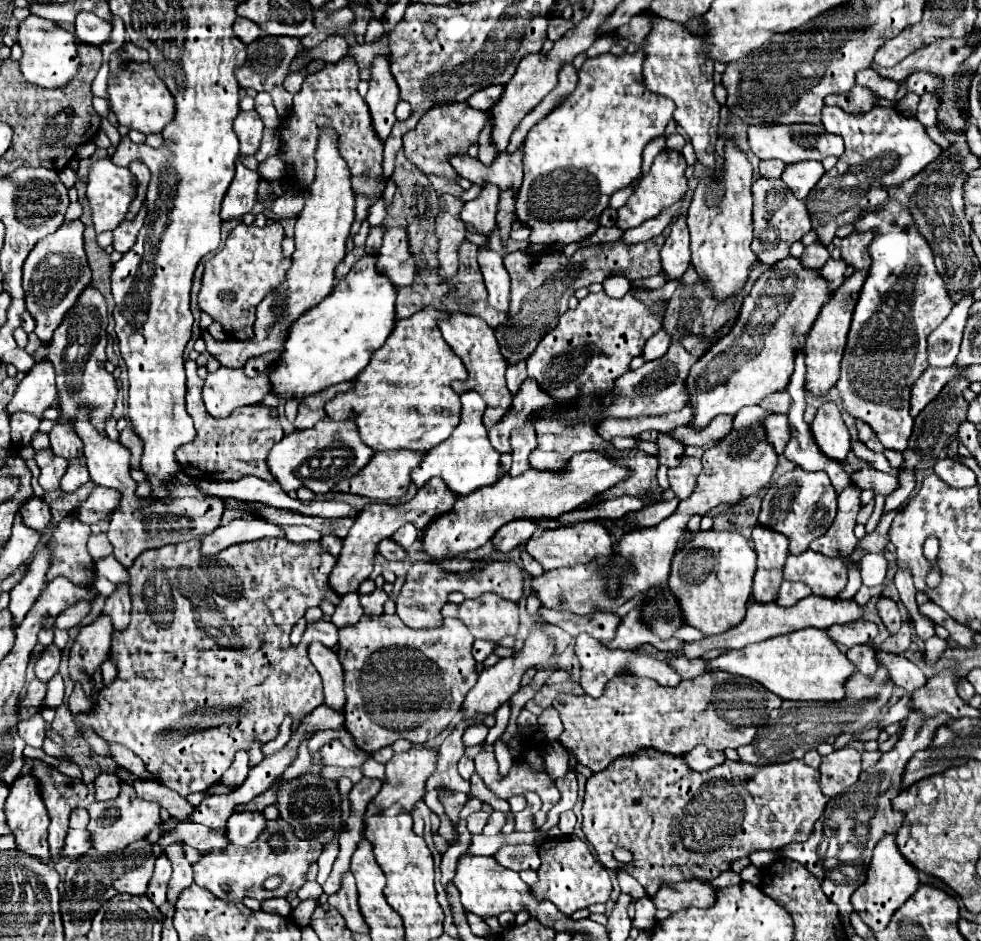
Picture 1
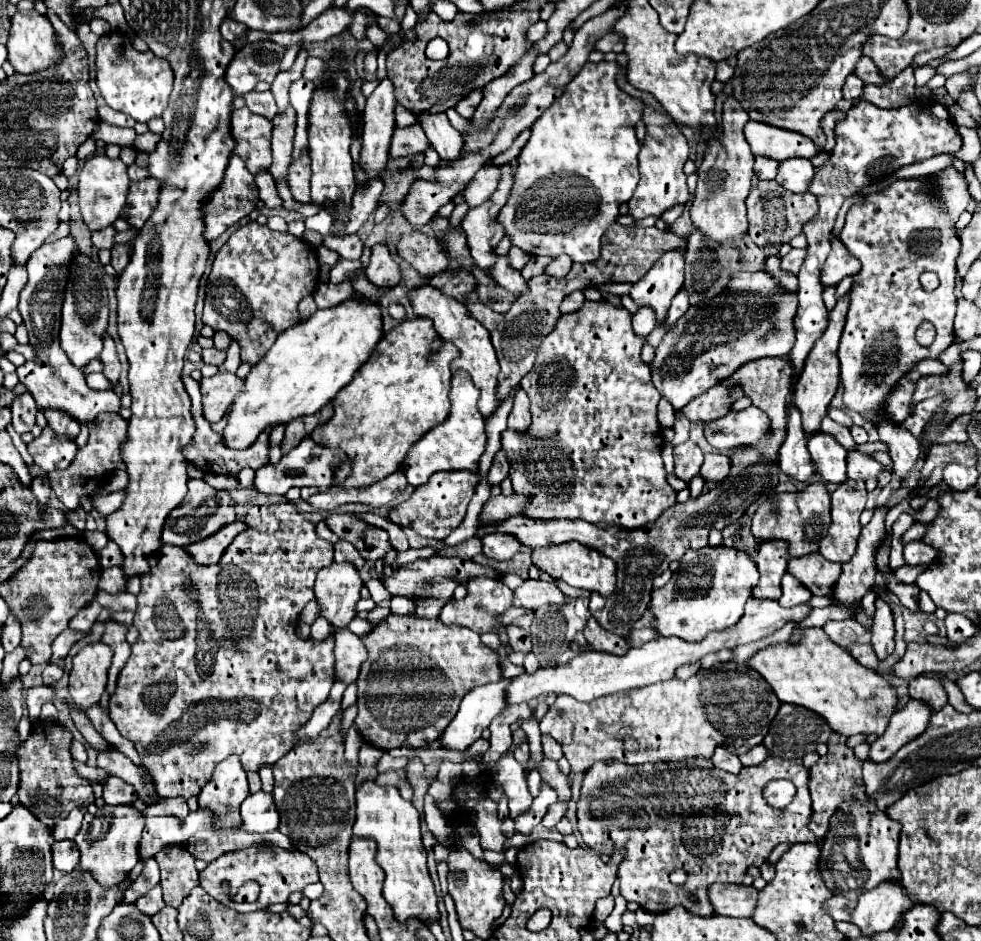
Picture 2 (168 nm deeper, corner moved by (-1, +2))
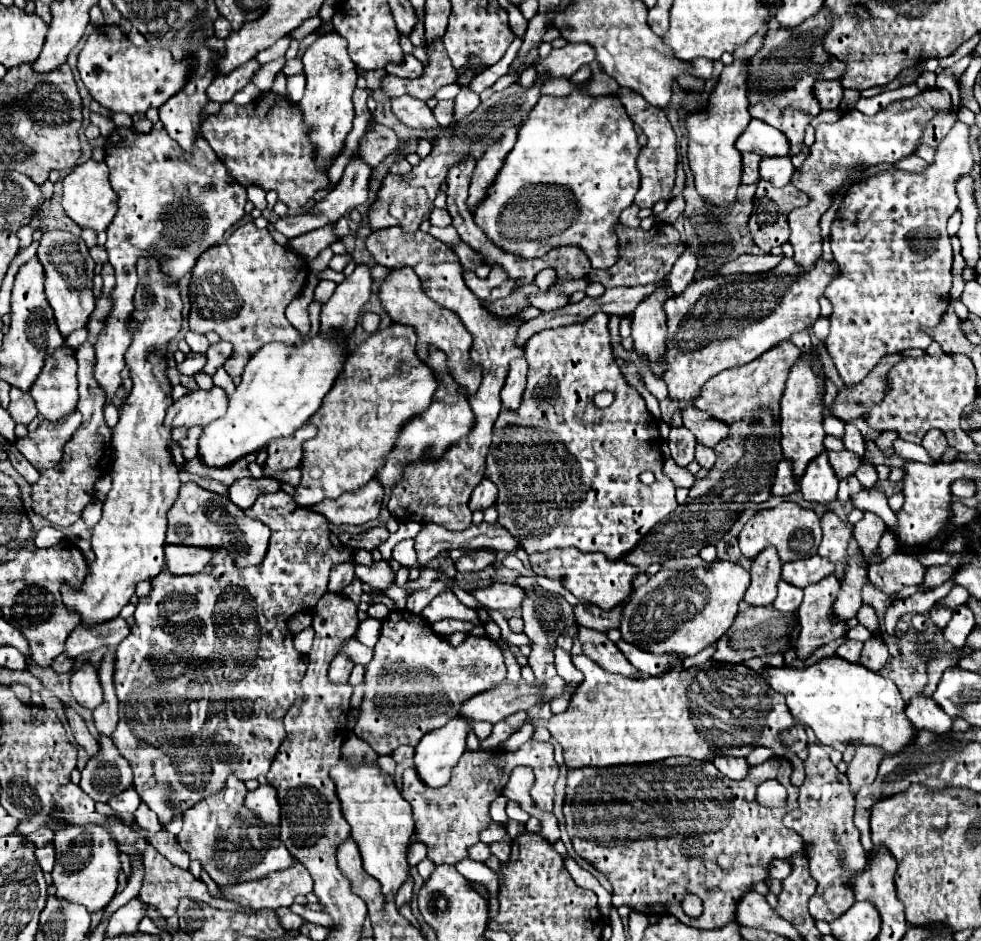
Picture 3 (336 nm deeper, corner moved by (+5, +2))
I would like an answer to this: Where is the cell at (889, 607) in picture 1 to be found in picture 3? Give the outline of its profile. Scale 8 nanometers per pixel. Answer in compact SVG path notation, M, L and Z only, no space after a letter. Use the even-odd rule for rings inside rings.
M871 635L867 641L865 641L865 647L863 647L863 655L859 659L859 663L871 671L879 671L885 663L887 663L887 645L885 641L879 637L879 635Z

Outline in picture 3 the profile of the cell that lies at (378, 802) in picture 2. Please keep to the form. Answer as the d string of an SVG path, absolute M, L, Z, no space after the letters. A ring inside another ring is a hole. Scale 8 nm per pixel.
M339 761L331 769L331 779L337 785L343 815L351 825L351 837L359 845L363 857L363 869L371 877L377 877L377 881L381 883L381 893L385 897L391 893L395 895L399 887L407 881L411 871L411 865L407 863L409 841L415 831L411 805L403 799L393 781L379 771L377 765L361 765L349 769L345 761Z

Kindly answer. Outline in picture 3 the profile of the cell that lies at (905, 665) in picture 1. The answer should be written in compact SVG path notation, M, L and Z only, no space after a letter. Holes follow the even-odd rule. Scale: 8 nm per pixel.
M915 693L911 697L905 713L917 729L929 729L939 735L951 729L951 717L947 717L947 713L943 713L943 709L939 709L939 705L935 705L935 701L923 693Z

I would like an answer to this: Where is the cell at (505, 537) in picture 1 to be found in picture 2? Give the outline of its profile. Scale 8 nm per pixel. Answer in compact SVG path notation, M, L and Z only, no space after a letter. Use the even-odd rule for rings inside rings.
M491 533L489 537L483 537L481 543L483 555L495 561L507 561L521 549L521 545L517 545L517 541L513 541L513 537L505 533Z

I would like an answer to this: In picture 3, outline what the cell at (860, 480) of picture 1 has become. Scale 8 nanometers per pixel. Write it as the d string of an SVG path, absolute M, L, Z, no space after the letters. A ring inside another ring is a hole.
M829 451L829 461L831 461L831 467L839 479L853 475L863 465L863 459L851 451L839 451L839 453Z

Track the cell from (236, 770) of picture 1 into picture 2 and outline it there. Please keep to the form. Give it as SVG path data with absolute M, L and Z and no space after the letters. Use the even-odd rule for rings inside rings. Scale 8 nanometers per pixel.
M231 755L217 765L213 781L209 781L209 785L205 785L205 789L199 793L197 803L199 809L209 809L213 813L215 831L229 831L241 827L239 807L247 795L247 775L241 769L239 757Z

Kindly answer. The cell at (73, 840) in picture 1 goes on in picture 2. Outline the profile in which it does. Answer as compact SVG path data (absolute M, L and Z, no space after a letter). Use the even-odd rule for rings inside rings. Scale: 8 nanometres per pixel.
M55 841L53 843L53 867L61 873L69 873L77 867L77 849L73 849L73 841Z

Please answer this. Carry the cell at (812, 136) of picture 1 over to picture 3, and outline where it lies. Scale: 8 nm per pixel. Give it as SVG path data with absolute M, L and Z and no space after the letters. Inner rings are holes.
M753 119L743 135L737 141L737 149L741 153L753 151L759 153L761 157L785 157L789 155L789 141L779 133L779 129L773 129L771 125L765 125L759 119Z

